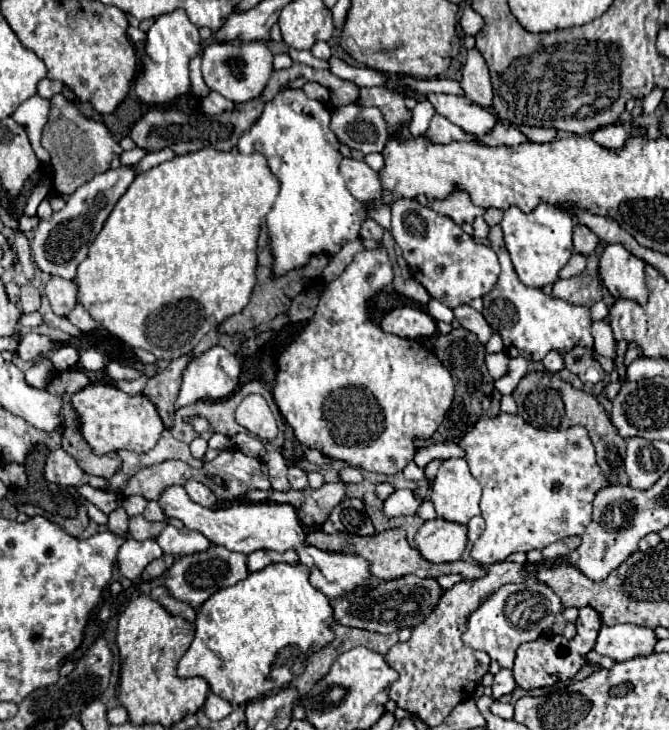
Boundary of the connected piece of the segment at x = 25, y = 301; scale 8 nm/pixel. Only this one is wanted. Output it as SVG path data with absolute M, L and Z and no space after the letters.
M33 284L21 286L21 302L19 304L21 304L21 310L25 314L39 310L39 306L41 306L41 292Z

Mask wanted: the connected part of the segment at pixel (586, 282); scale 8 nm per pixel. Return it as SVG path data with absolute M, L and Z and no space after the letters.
M591 254L587 258L587 268L585 272L567 278L567 280L557 280L553 284L553 292L551 296L555 298L563 298L571 304L579 304L579 306L593 306L595 302L599 302L603 298L601 292L601 282L599 282L599 274L597 274L597 256Z

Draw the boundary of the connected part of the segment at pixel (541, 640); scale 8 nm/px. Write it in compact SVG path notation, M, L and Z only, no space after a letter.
M585 606L579 610L579 618L577 618L577 634L575 638L567 640L565 636L559 634L543 634L533 642L525 642L523 646L519 646L517 650L517 658L515 658L515 666L513 666L513 676L517 686L531 690L531 688L545 688L545 686L553 686L561 680L569 680L573 678L583 666L585 666L585 656L593 650L595 646L595 638L599 634L601 628L601 620L599 614Z

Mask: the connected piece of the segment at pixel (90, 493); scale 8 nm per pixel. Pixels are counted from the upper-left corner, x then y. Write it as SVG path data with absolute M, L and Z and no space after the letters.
M79 486L77 492L79 492L83 498L87 498L91 504L95 504L95 506L97 506L101 512L105 512L105 514L109 514L109 512L113 512L117 506L121 506L121 498L119 498L117 494L113 494L113 492L95 490L95 488L91 488L91 486Z

